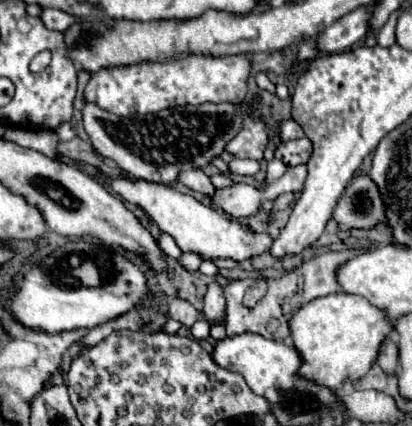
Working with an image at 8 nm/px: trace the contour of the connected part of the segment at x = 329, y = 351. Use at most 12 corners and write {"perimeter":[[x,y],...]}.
{"perimeter":[[340,291],[292,317],[300,375],[332,389],[364,377],[394,331]]}

